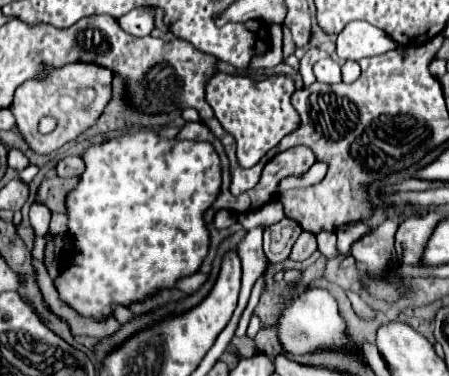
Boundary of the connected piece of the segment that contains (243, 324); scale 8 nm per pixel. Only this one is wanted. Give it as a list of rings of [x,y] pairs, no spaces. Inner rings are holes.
[[[253,294],[253,300],[249,302],[249,306],[243,310],[243,314],[241,314],[241,318],[239,318],[239,324],[237,324],[237,330],[235,330],[235,336],[237,336],[237,338],[245,336],[247,326],[249,326],[249,318],[251,318],[251,314],[253,314],[255,304],[257,304],[257,298],[255,298],[255,294]]]

